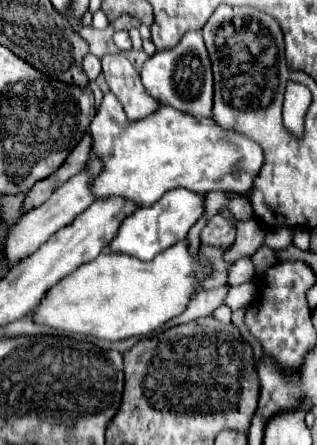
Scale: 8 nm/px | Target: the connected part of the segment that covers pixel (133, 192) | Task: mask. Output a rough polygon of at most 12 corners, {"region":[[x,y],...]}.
{"region":[[112,92],[88,132],[96,200],[180,186],[246,194],[260,144],[170,106],[130,122]]}

